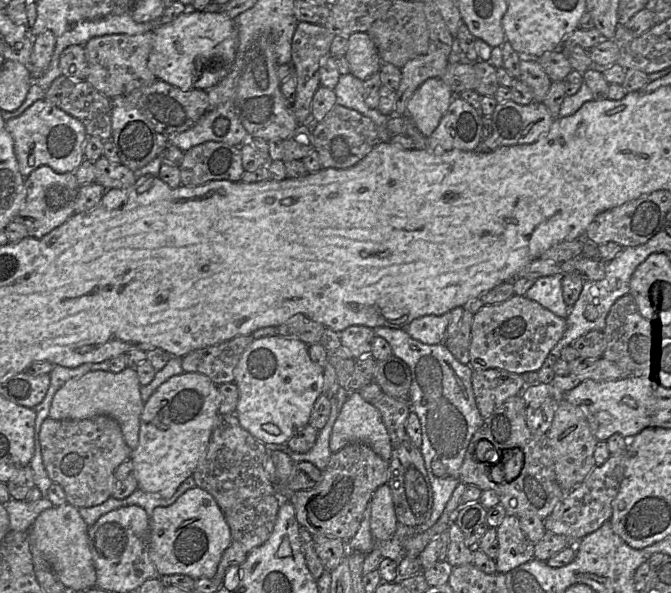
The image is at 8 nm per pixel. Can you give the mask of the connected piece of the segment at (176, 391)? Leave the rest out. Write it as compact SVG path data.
M183 372L157 388L144 403L138 445L130 455L138 489L164 499L175 494L205 456L219 405L219 386L201 373Z

